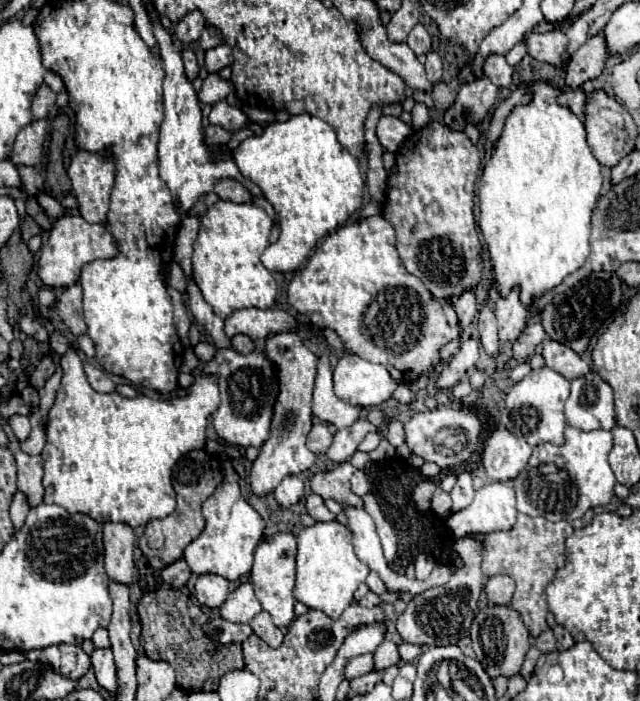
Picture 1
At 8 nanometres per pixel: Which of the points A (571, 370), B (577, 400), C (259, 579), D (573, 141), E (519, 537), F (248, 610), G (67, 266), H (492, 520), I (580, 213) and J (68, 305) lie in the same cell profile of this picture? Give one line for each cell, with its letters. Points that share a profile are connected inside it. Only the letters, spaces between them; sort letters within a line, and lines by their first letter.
A
B
C
D I
E
F
G
H
J

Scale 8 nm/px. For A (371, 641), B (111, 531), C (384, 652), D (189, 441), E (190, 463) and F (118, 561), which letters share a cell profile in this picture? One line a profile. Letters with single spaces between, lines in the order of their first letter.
A
B F
C
D
E

